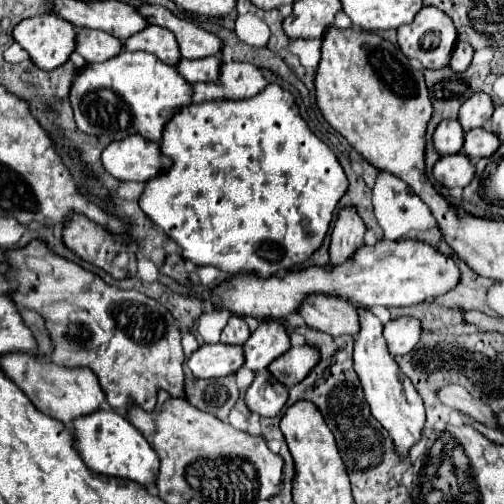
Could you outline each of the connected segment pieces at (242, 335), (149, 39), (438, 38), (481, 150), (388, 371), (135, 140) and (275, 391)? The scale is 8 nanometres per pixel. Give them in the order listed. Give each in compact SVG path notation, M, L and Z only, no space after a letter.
M231 315L229 317L229 323L227 327L221 331L221 343L227 343L227 345L239 345L239 343L233 343L233 341L247 341L249 339L249 327L245 323L243 317L237 317L237 315Z
M147 25L145 31L131 35L123 43L123 51L149 51L167 65L175 65L179 61L179 47L173 33L159 25Z
M425 5L417 13L417 17L413 19L413 23L397 29L397 41L399 41L401 51L407 57L419 59L423 67L441 69L451 59L451 51L453 51L453 47L457 43L457 29L455 29L455 25L453 25L453 21L451 21L451 17L447 13L443 13L441 9L437 9L433 5Z
M473 129L465 133L465 143L461 153L469 155L469 159L483 159L483 157L491 157L497 147L499 147L499 139L495 133L487 131L487 129Z
M365 307L359 309L359 323L361 331L355 337L355 349L353 349L353 361L355 361L355 373L359 375L363 395L371 407L371 413L375 419L385 427L389 437L393 439L395 453L399 459L407 459L411 447L421 439L423 425L425 425L425 407L415 391L411 379L401 373L395 359L389 355L385 339L383 339L383 325L379 319Z
M129 135L121 141L111 141L103 149L103 167L121 181L149 181L171 167L171 159L163 157L159 143L141 135Z
M257 373L255 381L245 393L245 403L251 413L261 417L275 417L287 401L287 387L277 383L269 373Z

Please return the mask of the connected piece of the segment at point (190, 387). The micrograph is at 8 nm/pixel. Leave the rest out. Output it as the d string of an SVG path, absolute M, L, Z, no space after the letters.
M235 375L217 377L217 379L197 379L185 377L185 399L197 409L215 415L225 421L227 413L233 409L239 397Z

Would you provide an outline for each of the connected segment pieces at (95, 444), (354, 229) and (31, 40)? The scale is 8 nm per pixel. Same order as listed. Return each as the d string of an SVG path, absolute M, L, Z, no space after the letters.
M95 411L93 415L83 415L73 419L73 447L85 461L89 469L101 475L133 479L143 487L155 485L159 471L159 457L147 439L119 413L115 411Z
M355 205L343 207L331 231L331 249L329 249L331 263L347 261L353 255L353 251L363 245L363 233L365 223L359 217Z
M55 13L23 19L13 29L13 39L29 53L31 61L45 71L63 65L75 47L75 29Z

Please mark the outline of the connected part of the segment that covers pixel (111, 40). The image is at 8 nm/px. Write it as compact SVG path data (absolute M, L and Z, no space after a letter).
M79 29L77 33L77 47L75 51L87 61L87 63L101 63L107 61L121 51L121 41L105 31L97 29Z

